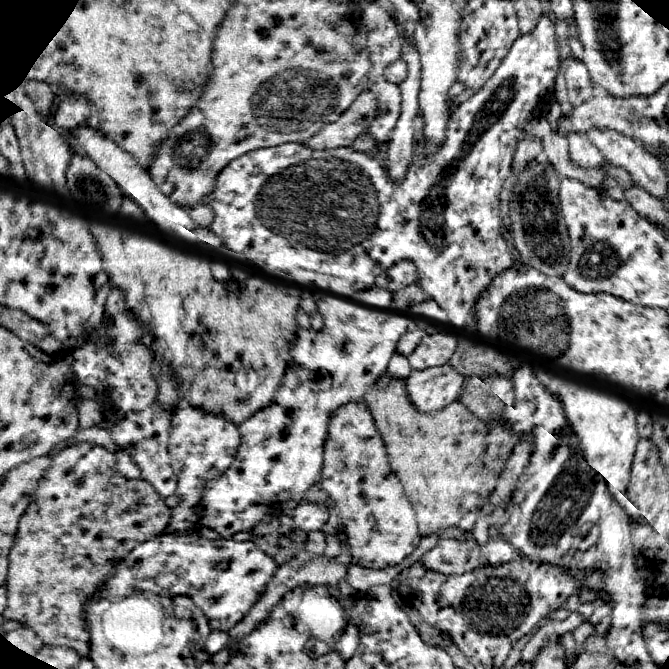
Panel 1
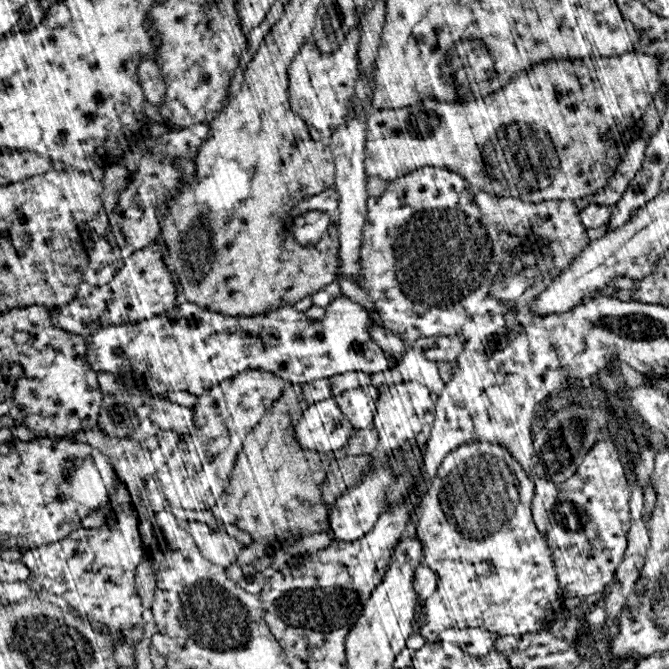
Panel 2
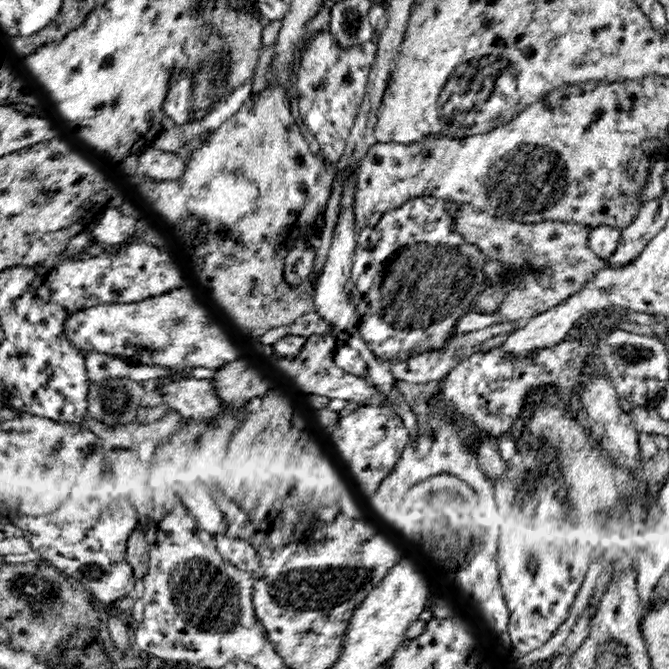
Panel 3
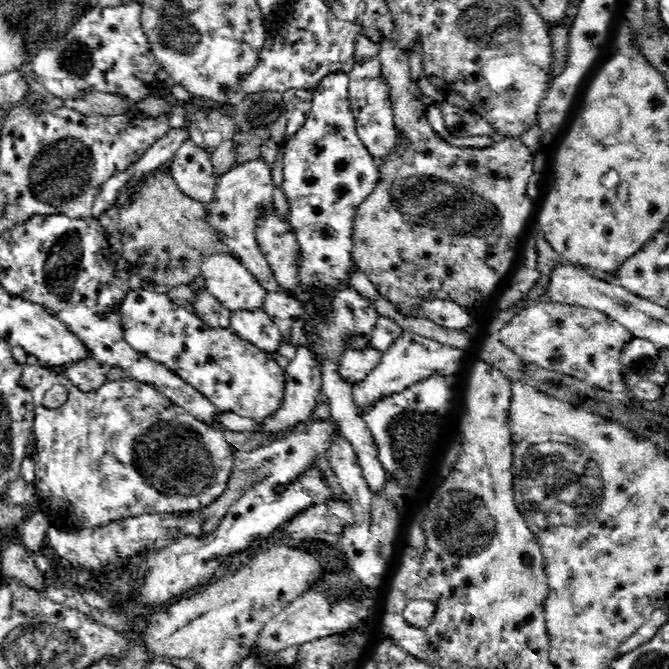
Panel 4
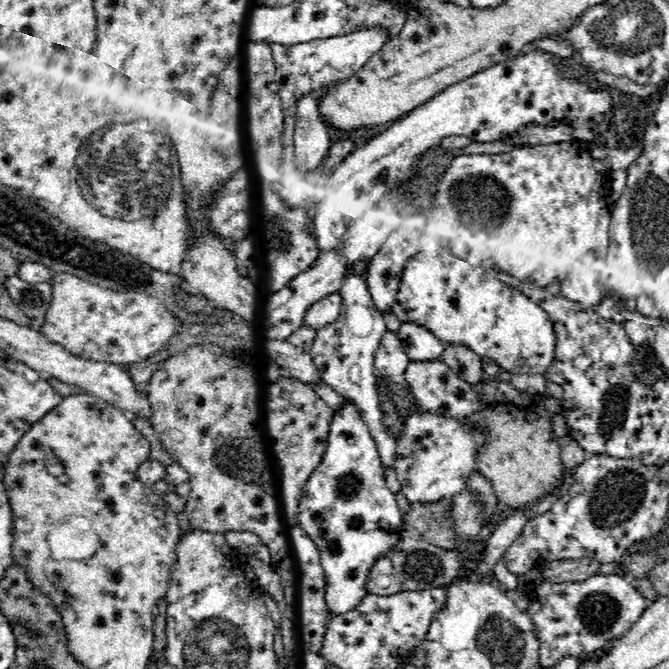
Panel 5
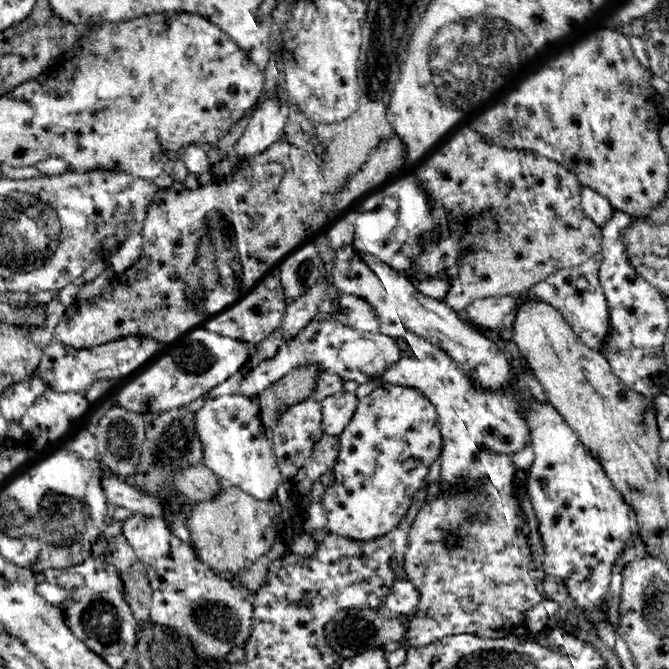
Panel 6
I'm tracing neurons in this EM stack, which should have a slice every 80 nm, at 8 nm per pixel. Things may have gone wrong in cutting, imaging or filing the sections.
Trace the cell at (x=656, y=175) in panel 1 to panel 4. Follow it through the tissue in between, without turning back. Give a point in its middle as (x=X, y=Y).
(x=34, y=644)

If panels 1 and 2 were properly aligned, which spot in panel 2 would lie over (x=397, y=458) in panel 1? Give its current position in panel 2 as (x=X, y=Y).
(x=256, y=442)

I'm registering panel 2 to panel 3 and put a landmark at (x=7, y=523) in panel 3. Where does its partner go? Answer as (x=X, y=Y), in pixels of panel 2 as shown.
(x=12, y=564)

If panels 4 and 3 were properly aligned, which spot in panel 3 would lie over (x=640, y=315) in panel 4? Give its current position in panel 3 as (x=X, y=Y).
(x=306, y=4)

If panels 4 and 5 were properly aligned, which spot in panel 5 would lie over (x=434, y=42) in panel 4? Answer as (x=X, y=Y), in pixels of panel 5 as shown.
(x=266, y=634)

